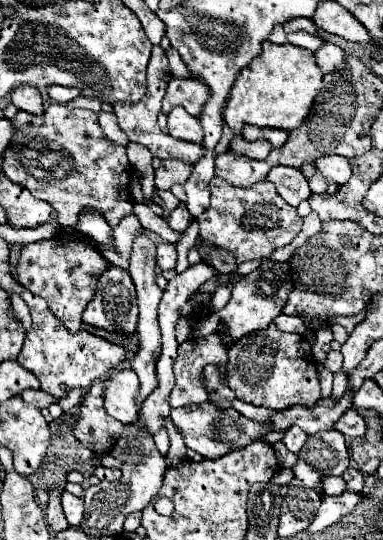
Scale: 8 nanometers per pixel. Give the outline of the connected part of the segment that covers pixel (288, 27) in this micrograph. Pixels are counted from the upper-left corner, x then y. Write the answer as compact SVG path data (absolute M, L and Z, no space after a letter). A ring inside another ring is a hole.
M296 18L296 20L290 20L290 22L286 22L284 24L284 32L298 32L298 30L304 30L304 32L308 32L308 34L312 34L312 36L321 37L318 32L316 32L316 28L314 28L314 24L308 20L308 18Z

